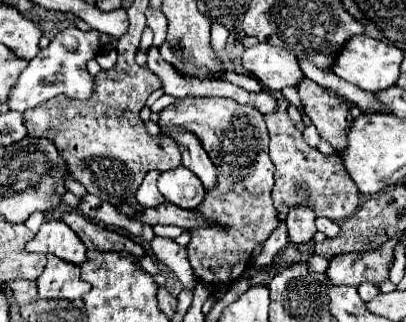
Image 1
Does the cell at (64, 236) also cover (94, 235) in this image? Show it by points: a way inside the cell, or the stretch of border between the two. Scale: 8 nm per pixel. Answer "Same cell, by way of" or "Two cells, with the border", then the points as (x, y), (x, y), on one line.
Two cells, with the border (58, 217), (71, 230), (77, 233), (77, 236), (88, 248), (88, 251)

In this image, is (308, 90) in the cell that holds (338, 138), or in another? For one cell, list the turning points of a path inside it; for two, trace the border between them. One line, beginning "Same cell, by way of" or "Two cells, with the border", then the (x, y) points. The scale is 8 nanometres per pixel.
Same cell, by way of (325, 120)

